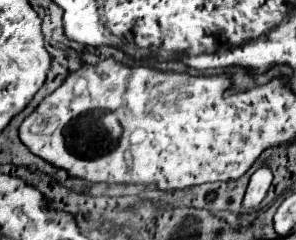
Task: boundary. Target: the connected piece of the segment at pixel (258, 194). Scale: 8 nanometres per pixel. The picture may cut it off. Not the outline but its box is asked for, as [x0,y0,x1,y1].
[244,165,272,209]

